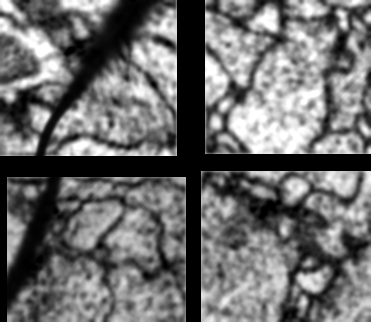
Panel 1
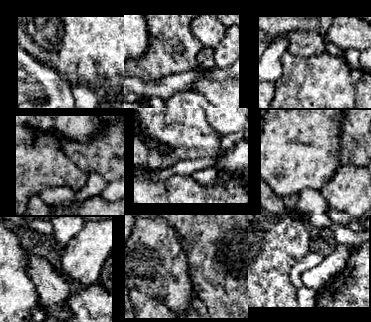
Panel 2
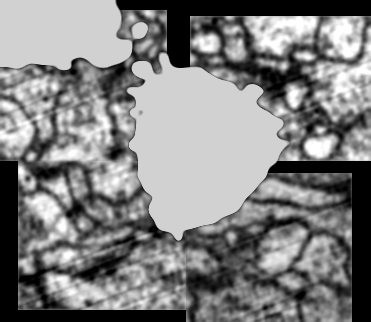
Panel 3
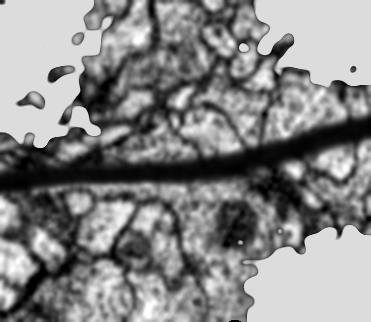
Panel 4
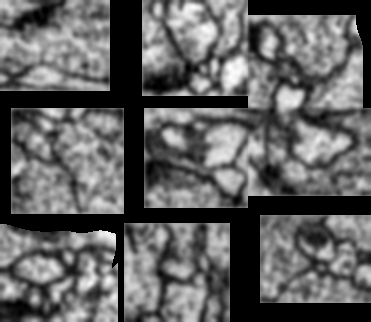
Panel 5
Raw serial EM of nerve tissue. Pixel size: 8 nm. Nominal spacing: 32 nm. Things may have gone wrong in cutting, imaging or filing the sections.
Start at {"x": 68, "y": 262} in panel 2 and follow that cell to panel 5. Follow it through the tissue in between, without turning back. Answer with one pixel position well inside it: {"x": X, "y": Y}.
{"x": 221, "y": 144}

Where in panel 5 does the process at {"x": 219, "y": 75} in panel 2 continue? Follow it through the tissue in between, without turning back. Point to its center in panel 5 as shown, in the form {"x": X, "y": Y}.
{"x": 365, "y": 277}

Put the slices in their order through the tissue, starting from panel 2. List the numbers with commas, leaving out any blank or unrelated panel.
2, 4, 1, 3, 5

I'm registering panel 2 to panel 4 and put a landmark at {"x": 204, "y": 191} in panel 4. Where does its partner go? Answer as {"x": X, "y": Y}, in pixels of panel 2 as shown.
{"x": 211, "y": 221}

